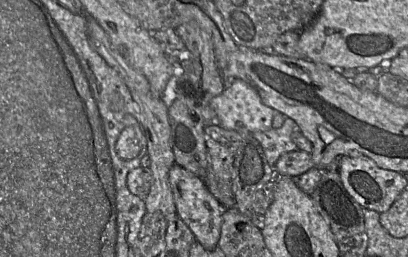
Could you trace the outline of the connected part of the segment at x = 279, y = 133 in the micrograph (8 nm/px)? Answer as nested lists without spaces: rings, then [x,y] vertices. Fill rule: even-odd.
[[[286,117],[280,128],[272,128],[252,134],[261,144],[271,166],[274,167],[283,154],[299,150],[292,140],[292,133],[296,129],[299,129],[297,123],[293,119]]]

